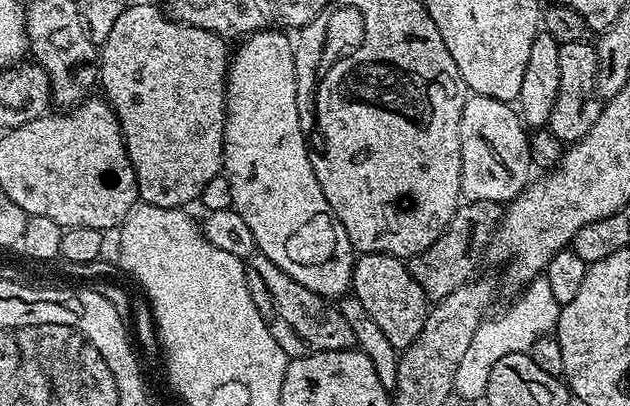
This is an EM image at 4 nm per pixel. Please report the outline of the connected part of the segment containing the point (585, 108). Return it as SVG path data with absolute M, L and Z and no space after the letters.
M577 39L560 46L560 93L552 105L548 129L564 145L580 141L596 125L604 103L598 93L598 49L593 42Z

